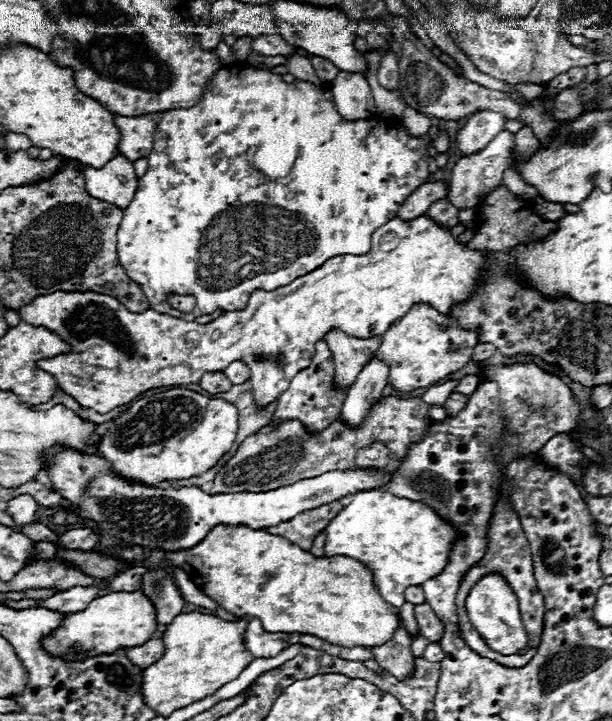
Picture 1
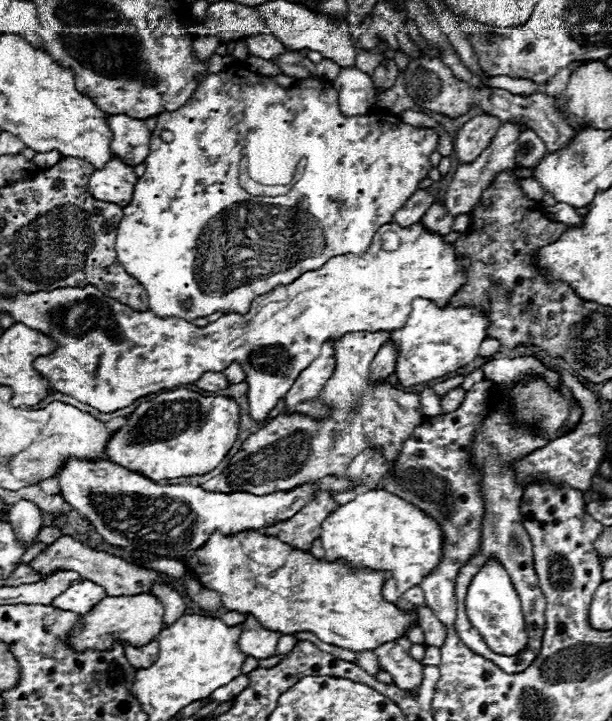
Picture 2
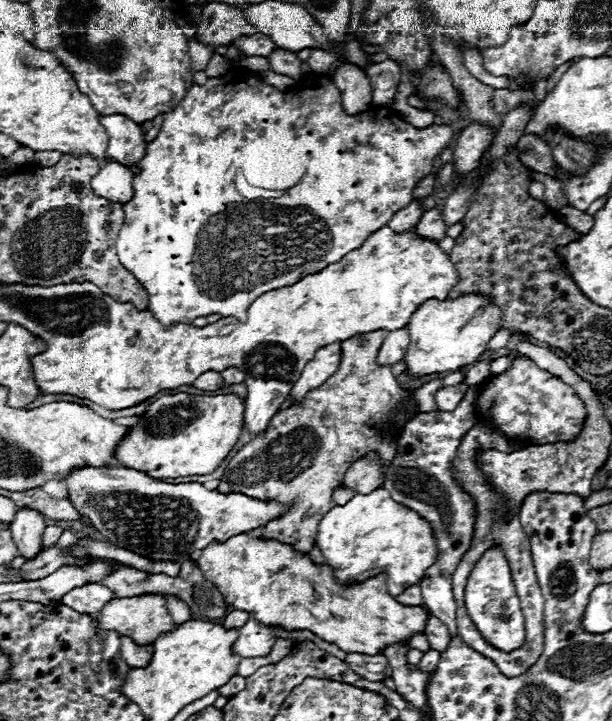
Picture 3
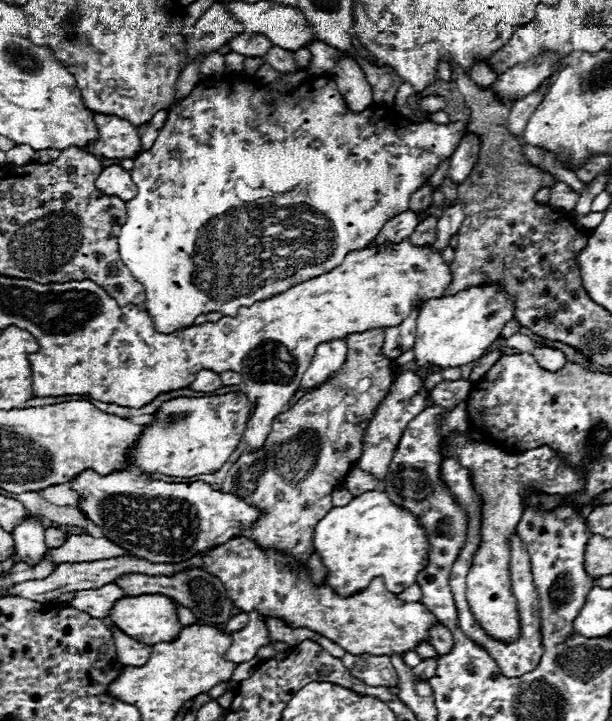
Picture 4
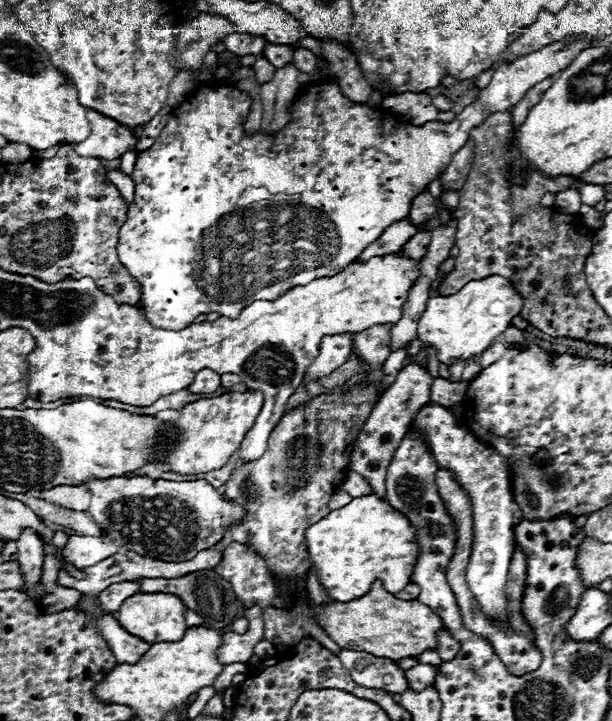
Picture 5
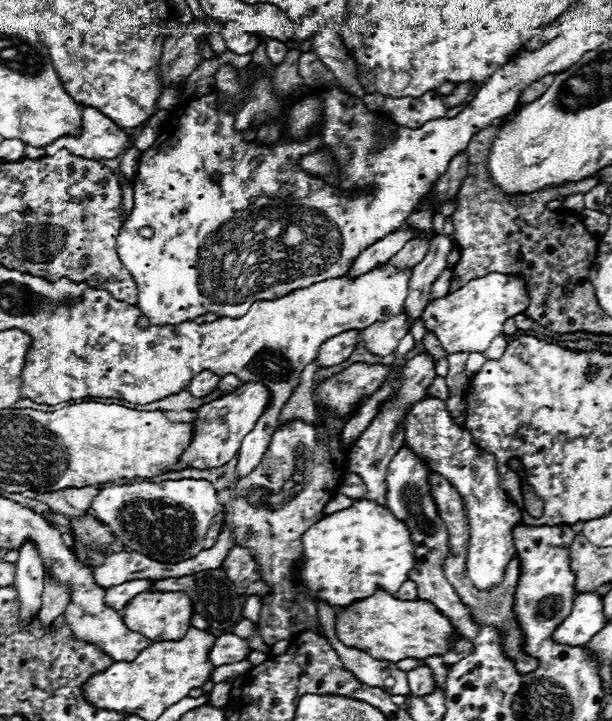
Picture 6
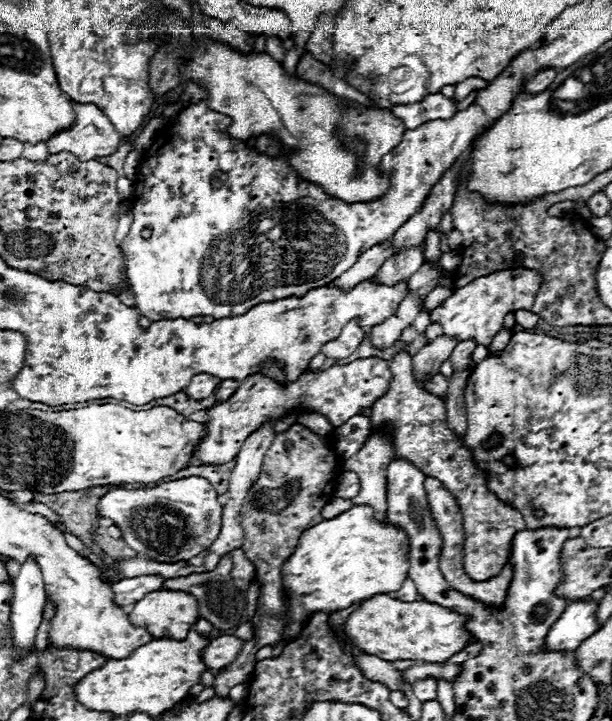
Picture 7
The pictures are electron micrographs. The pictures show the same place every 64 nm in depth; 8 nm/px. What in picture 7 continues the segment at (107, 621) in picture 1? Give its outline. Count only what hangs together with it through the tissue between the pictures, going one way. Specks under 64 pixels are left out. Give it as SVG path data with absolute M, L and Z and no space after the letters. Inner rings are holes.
M156 590L146 594L134 604L134 610L128 614L134 626L146 626L154 638L172 638L184 640L192 626L198 622L198 600L182 590Z

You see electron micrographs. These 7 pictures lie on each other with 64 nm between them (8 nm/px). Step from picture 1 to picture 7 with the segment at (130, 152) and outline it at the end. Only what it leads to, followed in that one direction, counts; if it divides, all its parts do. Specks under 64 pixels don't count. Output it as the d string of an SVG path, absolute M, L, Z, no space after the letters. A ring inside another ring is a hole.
M72 102L72 108L74 108L74 114L76 114L74 124L72 124L70 128L64 128L64 130L56 132L50 140L46 140L48 152L50 152L50 154L70 152L70 154L74 154L76 158L80 158L80 162L114 154L114 152L118 150L120 142L122 142L122 136L114 130L114 126L112 126L110 120L104 116L104 112L98 110L94 104L78 104L78 102Z

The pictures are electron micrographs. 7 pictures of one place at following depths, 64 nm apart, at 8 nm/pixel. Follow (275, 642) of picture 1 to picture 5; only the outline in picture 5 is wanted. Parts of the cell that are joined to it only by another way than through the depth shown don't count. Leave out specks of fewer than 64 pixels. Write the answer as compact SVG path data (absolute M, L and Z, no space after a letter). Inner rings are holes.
M250 606L244 610L244 616L250 620L250 628L246 634L226 632L222 636L222 646L216 652L220 664L234 664L234 662L248 662L254 654L254 644L264 638L264 622L262 622L262 608Z

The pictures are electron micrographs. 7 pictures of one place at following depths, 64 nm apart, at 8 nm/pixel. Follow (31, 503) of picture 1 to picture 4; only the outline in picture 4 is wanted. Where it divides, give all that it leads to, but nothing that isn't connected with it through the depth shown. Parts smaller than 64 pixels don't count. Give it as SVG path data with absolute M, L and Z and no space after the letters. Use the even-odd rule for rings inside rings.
M30 516L26 522L16 526L12 536L16 554L22 562L28 562L30 566L36 566L36 562L40 562L48 552L48 546L44 542L44 526L36 516Z

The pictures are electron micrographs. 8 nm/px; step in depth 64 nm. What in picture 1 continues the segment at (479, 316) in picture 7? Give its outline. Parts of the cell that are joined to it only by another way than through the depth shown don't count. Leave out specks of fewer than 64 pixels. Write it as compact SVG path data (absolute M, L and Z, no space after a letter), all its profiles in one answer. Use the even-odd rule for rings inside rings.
M414 304L400 322L392 324L384 332L384 340L376 356L390 366L388 384L392 384L396 390L410 392L416 388L428 388L466 366L472 360L474 348L478 346L478 336L480 330L460 328L456 318L440 314L428 304Z

